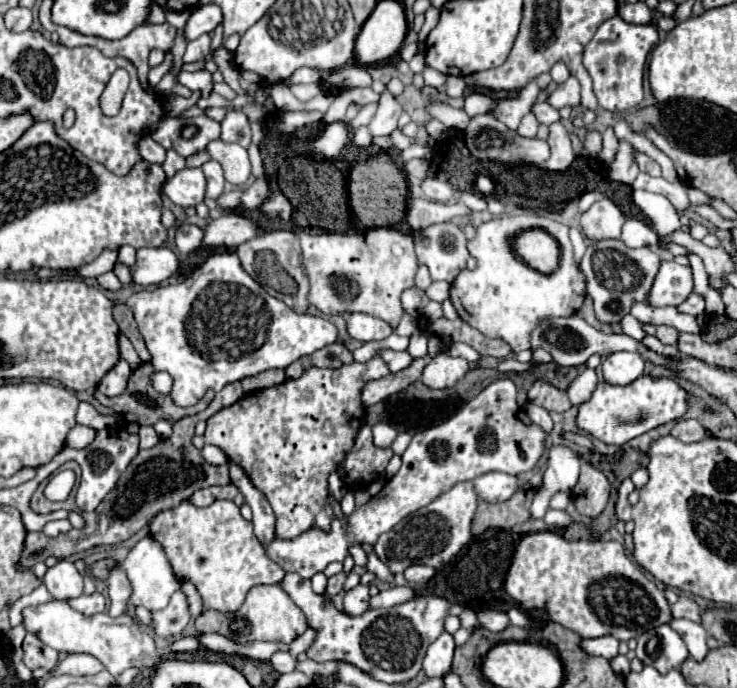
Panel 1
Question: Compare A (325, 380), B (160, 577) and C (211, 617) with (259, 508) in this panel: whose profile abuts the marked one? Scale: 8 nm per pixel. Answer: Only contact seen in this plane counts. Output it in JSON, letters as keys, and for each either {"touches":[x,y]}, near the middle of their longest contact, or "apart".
{"A":{"touches":[260,490]},"B":"apart","C":"apart"}

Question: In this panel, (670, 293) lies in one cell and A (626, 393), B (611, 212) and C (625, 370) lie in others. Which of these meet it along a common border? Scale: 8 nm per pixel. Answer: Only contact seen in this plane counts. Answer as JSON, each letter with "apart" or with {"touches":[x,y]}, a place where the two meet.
{"A":"apart","B":"apart","C":"apart"}

